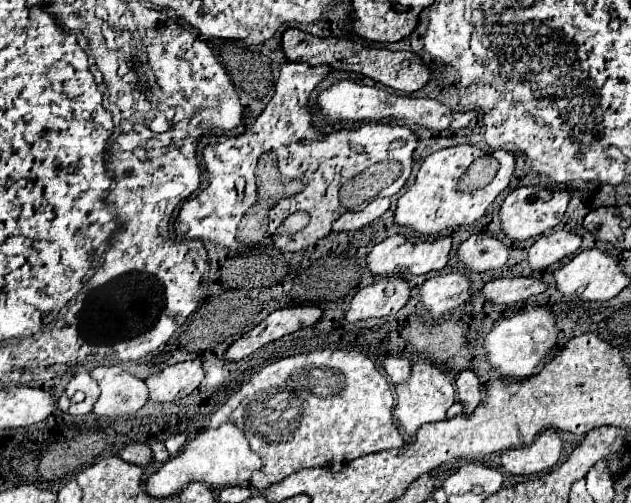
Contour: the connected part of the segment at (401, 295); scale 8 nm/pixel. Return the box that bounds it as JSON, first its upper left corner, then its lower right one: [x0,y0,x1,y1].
[345,278,409,322]

